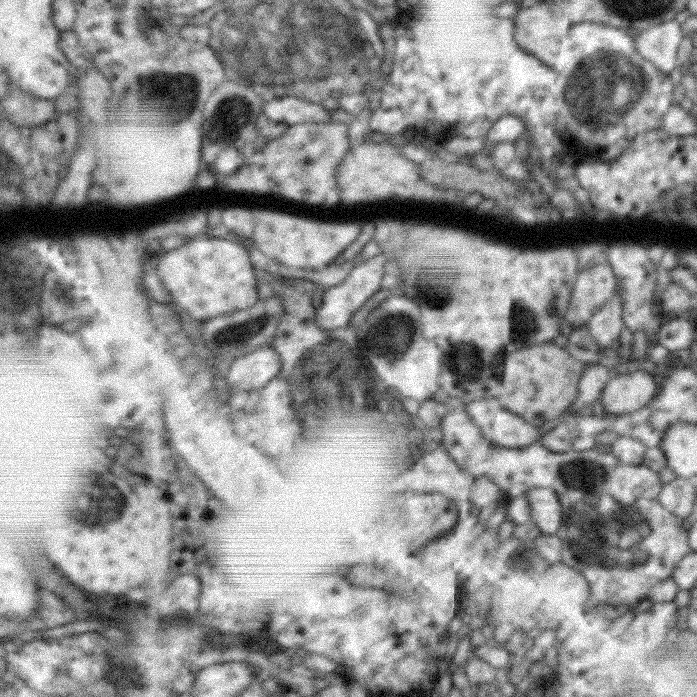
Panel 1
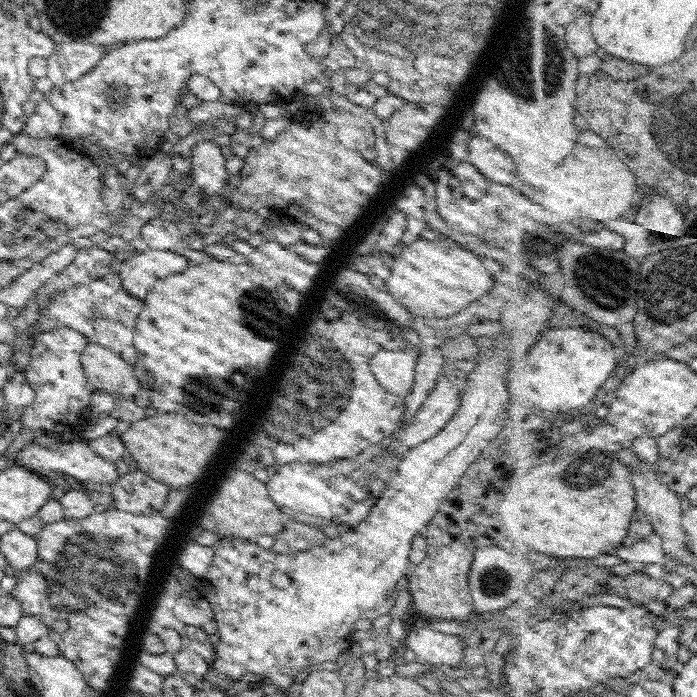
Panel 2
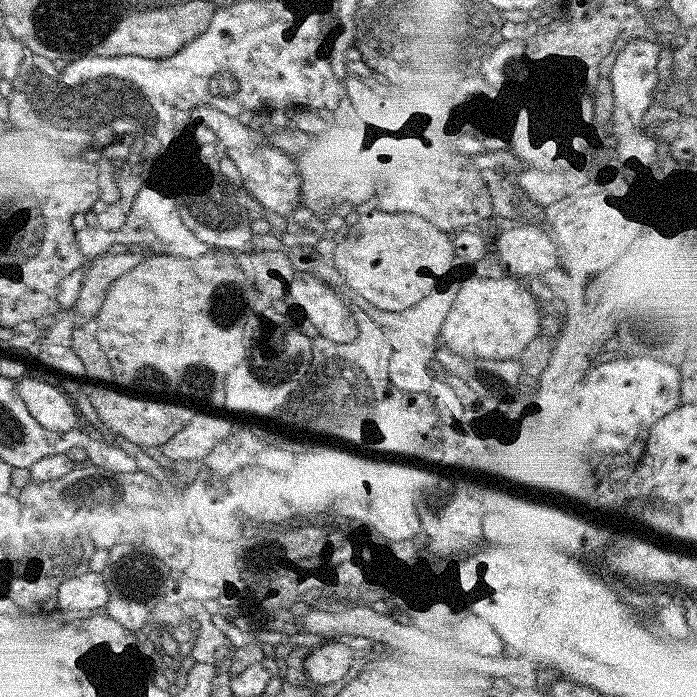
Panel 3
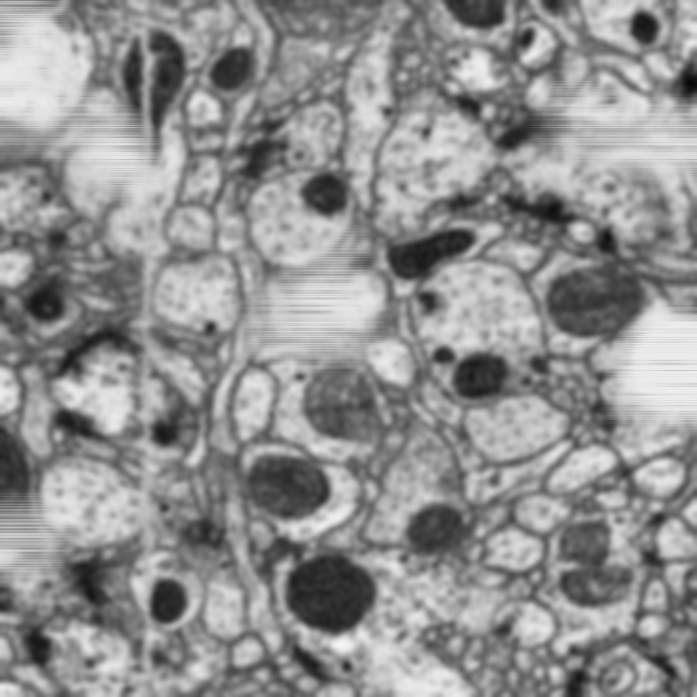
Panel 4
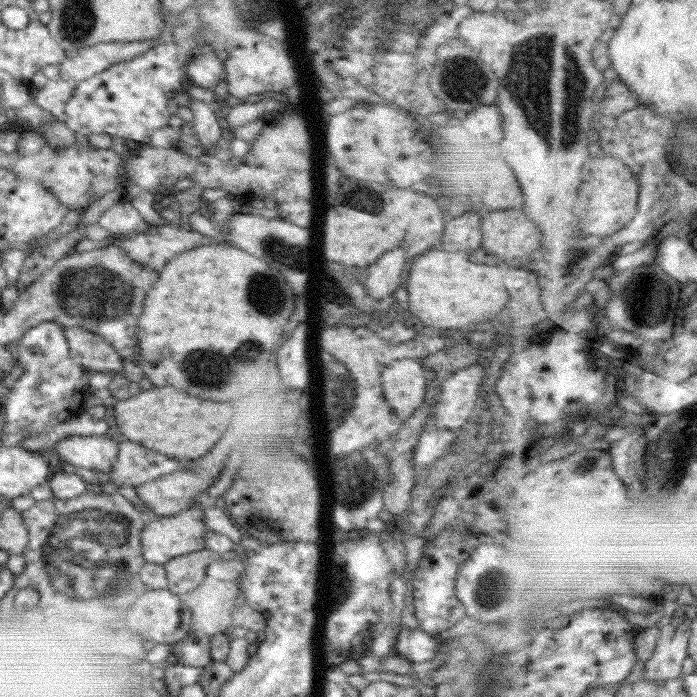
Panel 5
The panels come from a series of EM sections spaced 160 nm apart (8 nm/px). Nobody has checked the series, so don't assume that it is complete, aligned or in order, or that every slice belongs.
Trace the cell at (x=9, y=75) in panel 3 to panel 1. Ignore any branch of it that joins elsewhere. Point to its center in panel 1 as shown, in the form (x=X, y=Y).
(x=661, y=45)

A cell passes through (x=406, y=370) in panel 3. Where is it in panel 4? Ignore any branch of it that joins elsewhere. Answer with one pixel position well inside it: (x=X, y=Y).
(x=255, y=397)

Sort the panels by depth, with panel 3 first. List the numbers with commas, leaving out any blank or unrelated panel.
3, 1, 2, 5, 4

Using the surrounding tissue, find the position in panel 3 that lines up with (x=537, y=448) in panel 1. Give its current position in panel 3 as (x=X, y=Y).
(x=153, y=465)

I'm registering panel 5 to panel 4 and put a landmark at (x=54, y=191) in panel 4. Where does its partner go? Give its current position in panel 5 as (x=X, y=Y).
(x=651, y=198)

